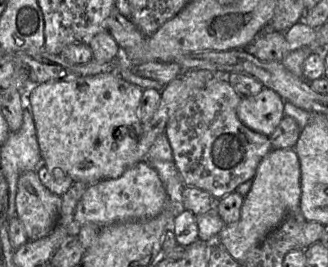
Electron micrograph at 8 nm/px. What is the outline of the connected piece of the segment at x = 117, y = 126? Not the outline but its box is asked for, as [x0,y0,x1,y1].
[28,72,143,185]

